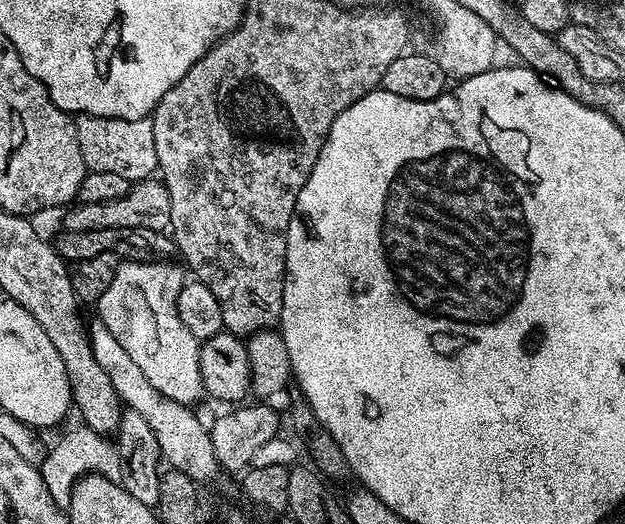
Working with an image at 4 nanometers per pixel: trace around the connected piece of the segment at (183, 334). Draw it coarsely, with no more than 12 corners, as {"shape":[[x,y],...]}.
{"shape":[[123,260],[97,316],[156,391],[204,397],[183,266]]}

